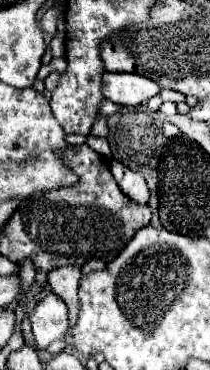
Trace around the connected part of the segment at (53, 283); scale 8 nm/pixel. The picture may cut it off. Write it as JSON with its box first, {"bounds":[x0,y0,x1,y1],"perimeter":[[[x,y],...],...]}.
{"bounds":[48,266,80,328],"perimeter":[[[62,266],[48,274],[48,288],[64,298],[70,310],[70,328],[76,326],[76,318],[80,312],[78,300],[78,282],[80,282],[80,266]]]}

